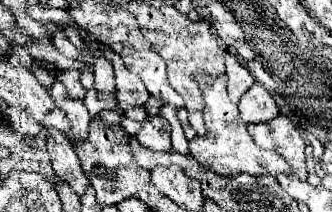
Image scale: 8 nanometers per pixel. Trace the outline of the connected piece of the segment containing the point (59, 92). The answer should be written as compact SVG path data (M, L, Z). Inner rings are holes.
M53 82L51 86L51 96L53 100L57 102L57 106L67 114L69 122L71 122L71 132L73 132L73 138L77 140L85 140L87 138L87 132L89 132L89 124L91 124L91 116L83 104L83 100L73 100L69 98L65 86L61 82Z

